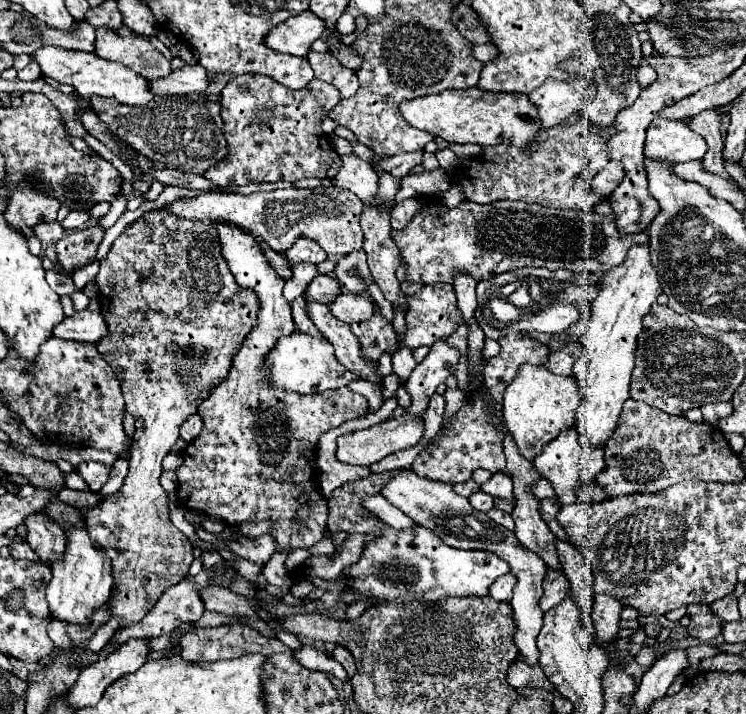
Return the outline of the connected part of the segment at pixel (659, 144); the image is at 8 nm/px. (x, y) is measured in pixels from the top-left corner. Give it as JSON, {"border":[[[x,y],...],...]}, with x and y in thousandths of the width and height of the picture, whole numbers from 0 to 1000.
{"border":[[[877,167],[866,183],[863,217],[874,223],[898,223],[906,228],[941,223],[949,211],[941,189],[930,186],[914,169]]]}

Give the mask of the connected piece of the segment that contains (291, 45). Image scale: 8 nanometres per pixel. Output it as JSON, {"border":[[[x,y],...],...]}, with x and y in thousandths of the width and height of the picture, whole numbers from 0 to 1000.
{"border":[[[408,15],[389,29],[375,32],[357,49],[357,63],[367,71],[410,80],[416,63],[434,46],[437,32],[418,15]]]}

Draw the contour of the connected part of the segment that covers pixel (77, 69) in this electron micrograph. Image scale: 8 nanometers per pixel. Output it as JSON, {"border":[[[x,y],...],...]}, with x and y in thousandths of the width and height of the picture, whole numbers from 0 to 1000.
{"border":[[[56,66],[48,74],[43,74],[43,80],[54,88],[54,97],[62,108],[75,111],[80,116],[99,119],[102,130],[110,133],[113,139],[121,139],[123,133],[134,133],[134,136],[158,139],[161,144],[169,144],[169,147],[193,150],[209,136],[206,127],[201,125],[201,113],[190,111],[190,105],[180,105],[180,99],[174,99],[164,88],[142,85],[131,80],[129,74],[113,74],[113,71],[86,69],[86,66]]]}

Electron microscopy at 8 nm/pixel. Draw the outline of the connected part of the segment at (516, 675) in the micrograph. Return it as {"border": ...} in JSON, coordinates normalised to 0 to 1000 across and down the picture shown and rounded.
{"border":[[[692,926],[684,934],[684,951],[681,957],[686,962],[710,962],[710,965],[732,965],[743,968],[743,959],[732,951],[729,940],[721,931],[708,931],[702,926]]]}

